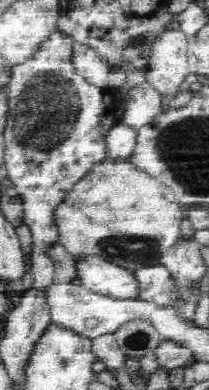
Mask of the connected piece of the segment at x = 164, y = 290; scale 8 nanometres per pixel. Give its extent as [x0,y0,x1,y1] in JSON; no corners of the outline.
[130,265,171,306]

